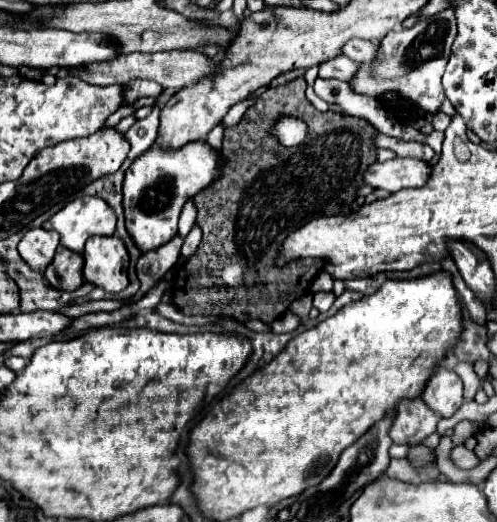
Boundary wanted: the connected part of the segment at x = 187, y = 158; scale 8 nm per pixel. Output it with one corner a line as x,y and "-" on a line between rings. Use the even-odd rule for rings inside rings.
205,141
189,143
175,151
151,147
125,173
123,181
123,209
125,227
141,253
161,247
177,233
177,221
183,203
195,197
197,191
207,187
219,175
219,153

